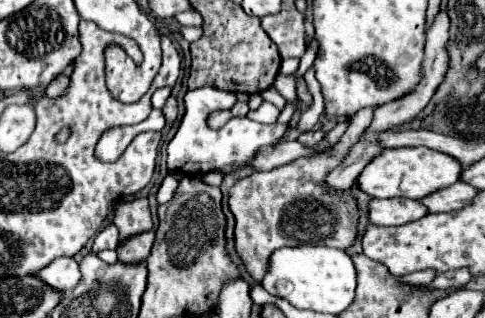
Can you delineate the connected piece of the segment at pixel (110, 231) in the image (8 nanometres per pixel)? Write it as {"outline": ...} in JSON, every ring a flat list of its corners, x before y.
{"outline":[[108,225,96,235,92,251,100,253,104,249,116,249,116,247,118,247,118,229,114,225]]}

